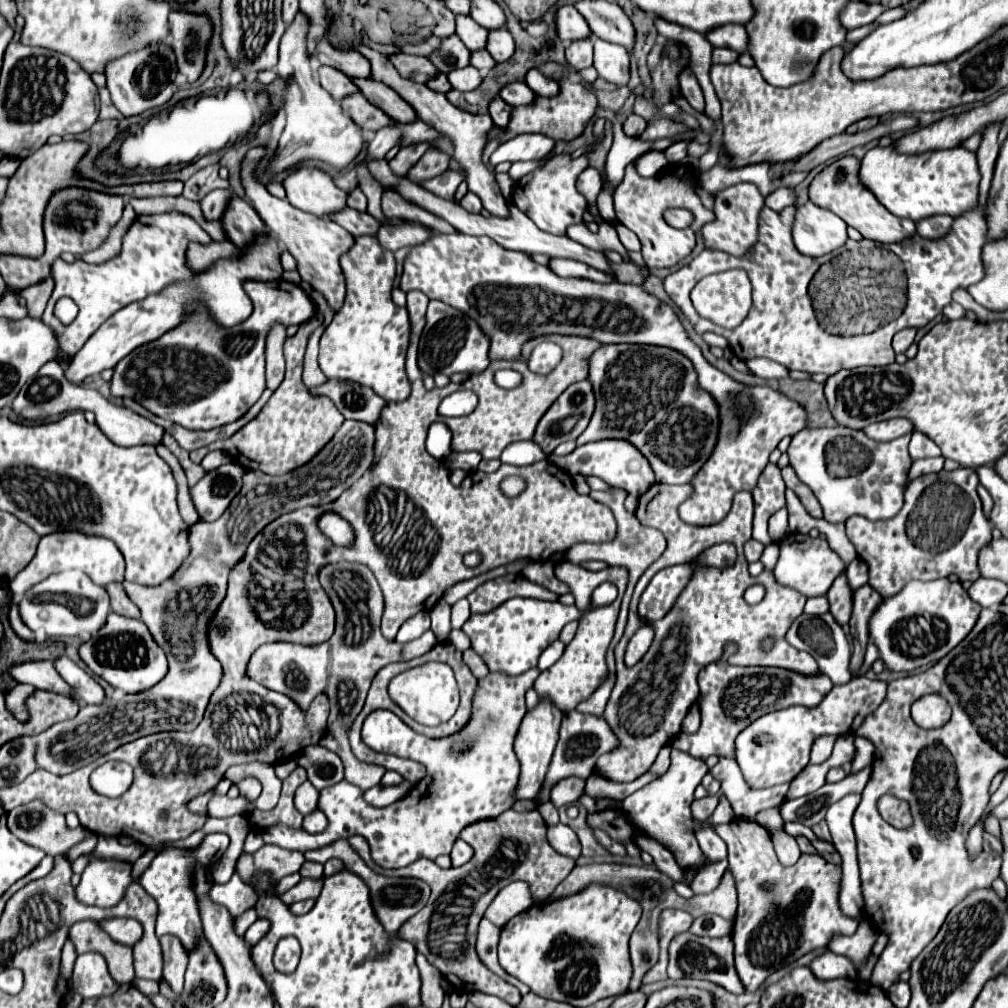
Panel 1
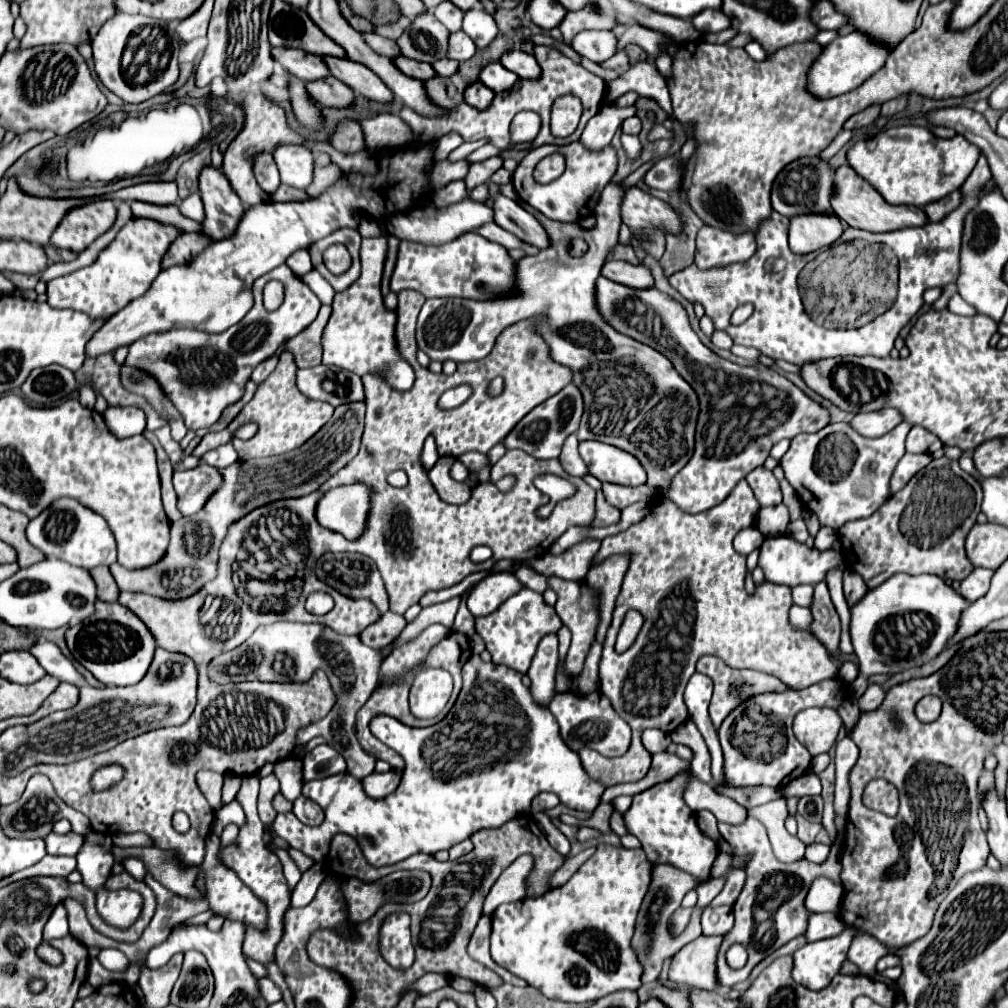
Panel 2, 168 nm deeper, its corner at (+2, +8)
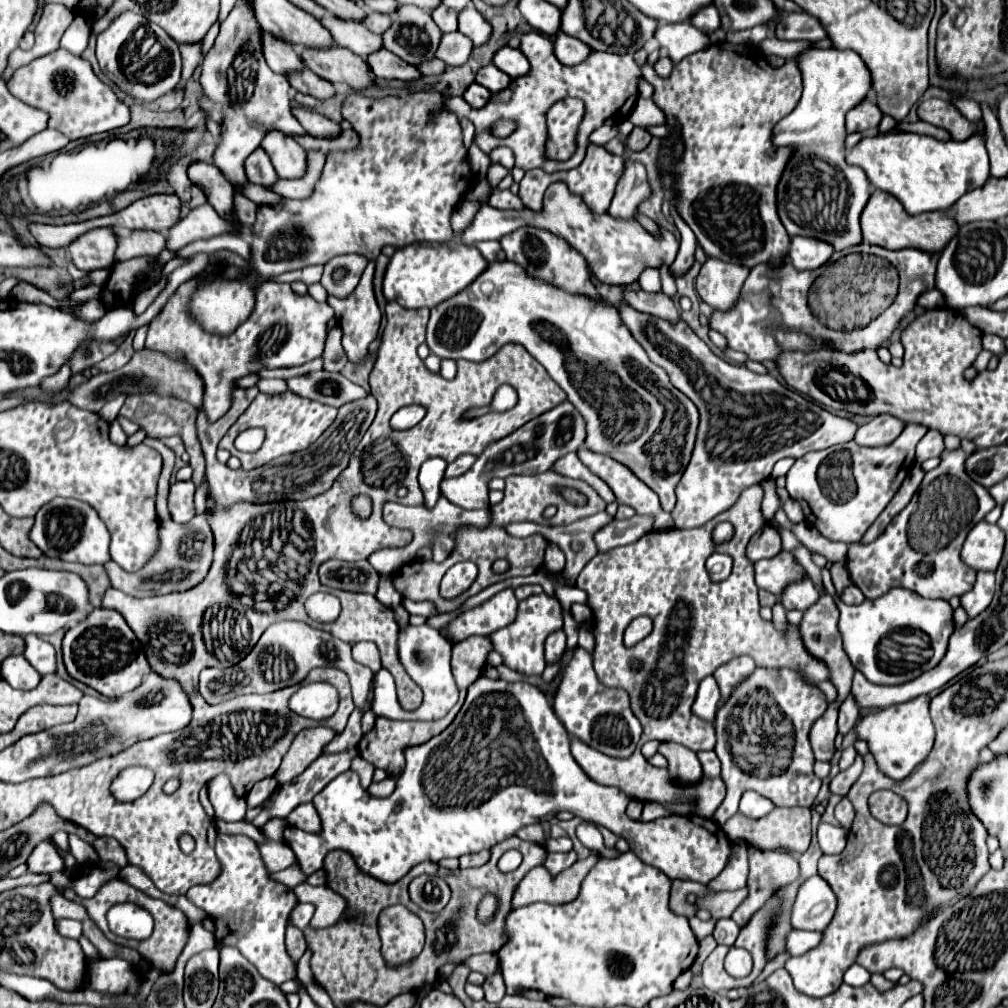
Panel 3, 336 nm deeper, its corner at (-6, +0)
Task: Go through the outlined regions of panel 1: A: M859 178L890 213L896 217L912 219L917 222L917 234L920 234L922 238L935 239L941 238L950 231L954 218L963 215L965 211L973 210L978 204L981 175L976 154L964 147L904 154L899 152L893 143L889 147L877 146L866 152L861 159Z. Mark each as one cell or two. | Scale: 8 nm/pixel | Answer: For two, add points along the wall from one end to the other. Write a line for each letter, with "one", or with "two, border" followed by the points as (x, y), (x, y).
A: two, border (953, 218), (948, 214), (934, 214), (917, 222)

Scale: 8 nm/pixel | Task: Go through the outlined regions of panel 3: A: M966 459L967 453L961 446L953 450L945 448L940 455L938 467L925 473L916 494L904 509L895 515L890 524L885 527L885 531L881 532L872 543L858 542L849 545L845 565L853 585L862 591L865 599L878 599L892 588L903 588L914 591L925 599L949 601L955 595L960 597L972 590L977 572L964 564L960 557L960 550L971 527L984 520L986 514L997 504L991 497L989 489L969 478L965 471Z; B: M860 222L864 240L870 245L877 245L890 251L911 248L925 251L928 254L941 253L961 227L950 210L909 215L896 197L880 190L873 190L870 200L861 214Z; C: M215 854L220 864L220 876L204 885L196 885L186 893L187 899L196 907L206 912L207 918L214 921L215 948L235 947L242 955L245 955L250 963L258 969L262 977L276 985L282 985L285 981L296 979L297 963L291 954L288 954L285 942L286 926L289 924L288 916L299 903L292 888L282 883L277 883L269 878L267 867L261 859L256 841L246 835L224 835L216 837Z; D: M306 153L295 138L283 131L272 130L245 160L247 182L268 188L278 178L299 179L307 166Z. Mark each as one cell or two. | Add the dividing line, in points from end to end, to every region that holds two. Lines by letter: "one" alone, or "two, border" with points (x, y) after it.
A: one
B: one
C: one
D: two, border (259, 147), (267, 155), (278, 177)

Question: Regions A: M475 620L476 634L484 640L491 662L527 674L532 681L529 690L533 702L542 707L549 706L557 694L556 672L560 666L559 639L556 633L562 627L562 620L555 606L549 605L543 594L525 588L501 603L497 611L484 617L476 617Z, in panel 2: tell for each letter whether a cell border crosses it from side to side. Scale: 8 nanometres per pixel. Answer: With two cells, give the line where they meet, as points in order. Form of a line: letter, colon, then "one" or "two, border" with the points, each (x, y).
A: two, border (555, 633), (550, 632), (539, 641), (526, 671), (527, 673)

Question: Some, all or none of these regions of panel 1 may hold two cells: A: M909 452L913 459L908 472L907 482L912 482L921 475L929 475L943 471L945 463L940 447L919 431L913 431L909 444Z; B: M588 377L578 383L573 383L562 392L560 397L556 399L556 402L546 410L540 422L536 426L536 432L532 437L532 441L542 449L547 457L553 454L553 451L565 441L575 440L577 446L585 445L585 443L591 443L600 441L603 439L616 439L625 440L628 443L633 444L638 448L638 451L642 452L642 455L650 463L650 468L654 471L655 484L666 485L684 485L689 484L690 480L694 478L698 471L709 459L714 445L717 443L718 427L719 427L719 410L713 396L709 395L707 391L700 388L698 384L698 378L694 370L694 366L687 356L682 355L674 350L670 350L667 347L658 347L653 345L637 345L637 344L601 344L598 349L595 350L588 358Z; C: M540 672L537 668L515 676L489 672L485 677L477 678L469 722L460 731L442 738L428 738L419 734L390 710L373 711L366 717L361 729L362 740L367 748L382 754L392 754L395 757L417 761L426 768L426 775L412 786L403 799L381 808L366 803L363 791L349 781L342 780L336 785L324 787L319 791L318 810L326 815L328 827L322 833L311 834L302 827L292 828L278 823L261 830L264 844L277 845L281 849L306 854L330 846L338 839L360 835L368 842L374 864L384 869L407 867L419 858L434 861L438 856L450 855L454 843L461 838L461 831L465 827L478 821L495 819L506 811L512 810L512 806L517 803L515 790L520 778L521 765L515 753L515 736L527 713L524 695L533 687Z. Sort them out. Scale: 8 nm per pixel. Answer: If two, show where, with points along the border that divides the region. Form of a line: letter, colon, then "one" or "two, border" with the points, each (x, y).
A: two, border (941, 456), (929, 456), (913, 460)
B: two, border (586, 378), (589, 380), (592, 388), (594, 408), (585, 428), (574, 439)
C: one

